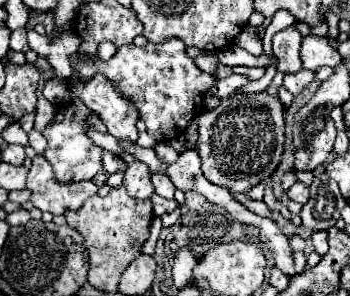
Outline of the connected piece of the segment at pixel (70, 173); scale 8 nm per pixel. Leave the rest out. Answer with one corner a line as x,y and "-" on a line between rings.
68,86
70,102
62,104
54,116
54,120
46,126
42,132
44,138
48,140
48,146
44,150
44,156
48,162
54,166
54,176
56,182
60,184
72,184
72,182
82,182
82,180
92,180
100,170
102,170
102,148
96,146
88,138
88,120
92,116
92,110
84,106
84,102
72,92
72,86

